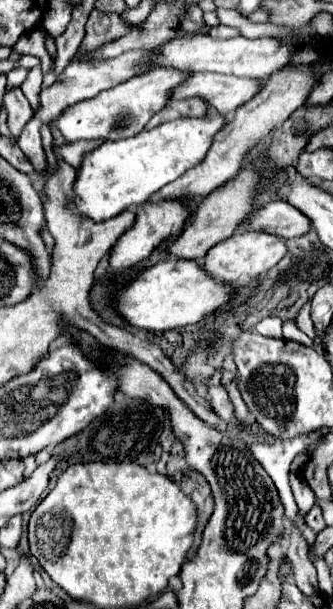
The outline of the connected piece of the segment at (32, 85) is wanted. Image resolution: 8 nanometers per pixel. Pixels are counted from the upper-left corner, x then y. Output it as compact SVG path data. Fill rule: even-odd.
M34 67L34 69L30 69L28 79L22 83L22 91L24 91L24 95L30 99L32 109L38 107L40 89L42 89L42 69L40 69L40 67Z

